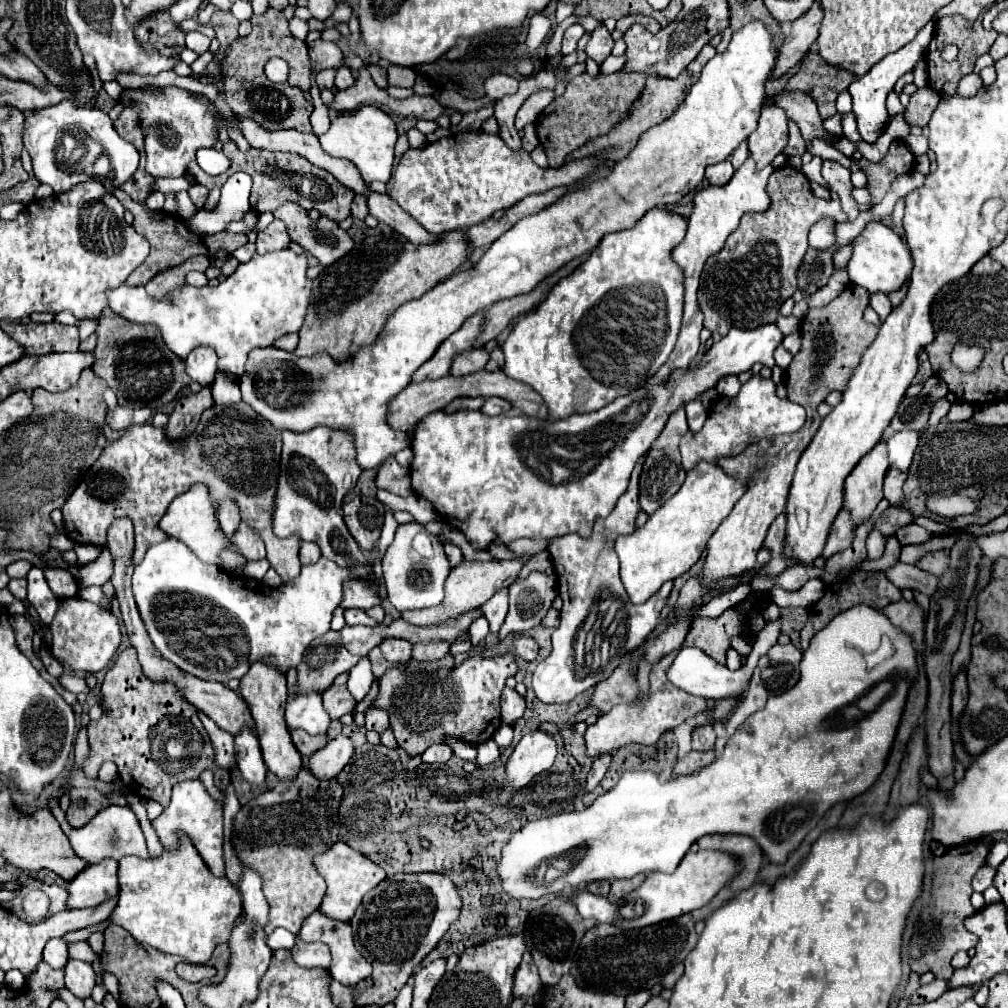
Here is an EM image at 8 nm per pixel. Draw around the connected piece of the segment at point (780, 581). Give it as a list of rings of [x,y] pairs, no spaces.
[[[797,564],[793,568],[787,568],[779,578],[777,578],[777,586],[785,588],[785,590],[797,590],[801,588],[807,580],[811,578],[821,578],[821,568],[819,566],[805,566],[805,564]]]

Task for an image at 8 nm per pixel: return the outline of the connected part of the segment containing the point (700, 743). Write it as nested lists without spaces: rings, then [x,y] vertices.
[[[711,724],[693,728],[693,750],[709,750],[715,744],[715,732]]]

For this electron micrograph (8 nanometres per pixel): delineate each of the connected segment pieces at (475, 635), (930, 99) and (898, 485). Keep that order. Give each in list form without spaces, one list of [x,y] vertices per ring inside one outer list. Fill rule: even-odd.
[[[485,616],[473,620],[473,624],[469,626],[469,638],[471,638],[473,646],[477,646],[487,636],[487,632],[489,632],[489,626],[487,626],[487,618]]]
[[[929,86],[919,88],[915,94],[911,94],[911,104],[905,108],[905,116],[913,126],[927,126],[933,110],[937,108],[941,96],[937,96],[935,100],[935,90],[931,90]]]
[[[899,470],[887,472],[885,484],[883,484],[883,498],[889,500],[891,506],[899,506],[901,502],[905,502],[905,494],[903,494],[905,478],[907,478],[905,472],[899,472]]]

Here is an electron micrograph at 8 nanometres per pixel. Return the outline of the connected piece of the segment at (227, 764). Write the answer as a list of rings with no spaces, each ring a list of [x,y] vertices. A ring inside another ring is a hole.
[[[197,710],[197,715],[201,718],[211,742],[213,742],[213,750],[215,750],[215,764],[229,770],[235,764],[235,738],[229,732],[223,732],[215,726],[213,720],[209,720],[207,716],[200,710]]]

